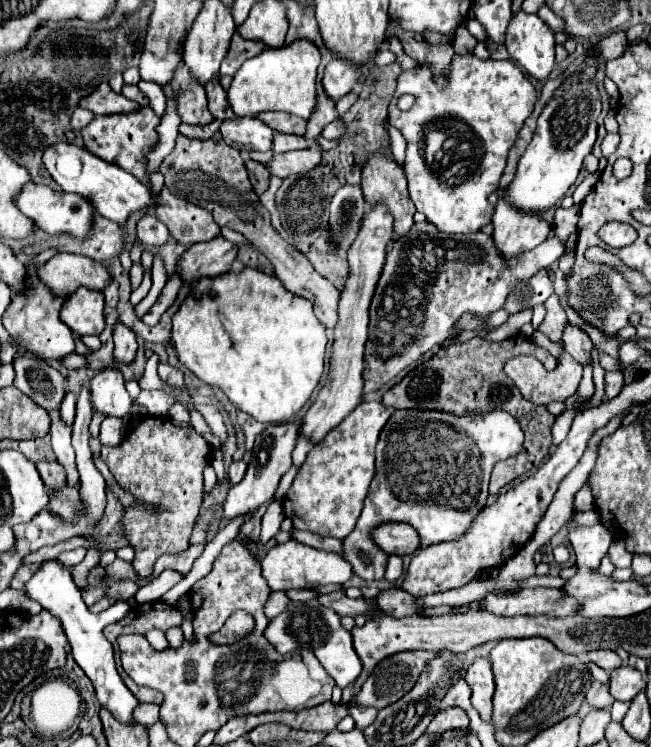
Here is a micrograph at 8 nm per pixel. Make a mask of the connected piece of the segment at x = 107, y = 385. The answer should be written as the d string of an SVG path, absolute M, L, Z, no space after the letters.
M105 370L93 376L91 384L91 406L93 412L103 414L105 418L125 418L131 406L131 398L125 390L125 382L121 372L117 370Z

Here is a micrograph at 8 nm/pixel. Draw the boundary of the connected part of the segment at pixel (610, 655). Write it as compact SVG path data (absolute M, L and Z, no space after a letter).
M593 650L593 652L587 654L587 660L597 664L599 668L603 668L605 672L611 672L617 666L621 666L621 658L611 650Z

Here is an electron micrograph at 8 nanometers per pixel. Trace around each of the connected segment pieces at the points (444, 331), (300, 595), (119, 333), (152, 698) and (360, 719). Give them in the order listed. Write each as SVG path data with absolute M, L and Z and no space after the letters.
M431 222L413 224L407 238L397 240L389 244L387 248L387 260L371 302L371 322L369 322L369 340L365 344L365 362L369 366L369 372L365 376L365 394L381 388L385 382L389 382L393 376L397 376L401 370L405 370L411 362L421 358L427 350L439 346L453 330L455 322L463 312L473 312L477 316L491 314L503 306L503 300L507 298L507 292L515 280L533 276L537 270L551 266L561 258L565 250L565 244L555 236L549 234L549 238L533 248L531 252L525 252L519 256L519 260L503 260L499 252L495 252L495 246L491 244L491 236L483 232L475 234L443 234L439 232Z
M287 590L286 594L291 596L293 602L307 602L307 600L319 598L319 592L315 592L315 590Z
M119 324L113 332L113 340L115 340L115 358L123 364L133 364L135 354L137 354L135 334L127 326Z
M117 664L117 668L119 668L119 674L121 674L121 678L123 678L125 686L133 692L133 696L135 696L139 702L155 702L155 704L161 704L161 702L163 702L163 696L159 696L159 692L157 692L157 690L137 686L137 684L135 684L127 674L125 674L125 670L121 668L121 664Z
M357 705L349 708L349 714L351 714L353 720L357 722L357 728L359 728L359 730L365 730L369 724L373 724L373 720L375 720L375 716L378 714L378 710L373 707Z

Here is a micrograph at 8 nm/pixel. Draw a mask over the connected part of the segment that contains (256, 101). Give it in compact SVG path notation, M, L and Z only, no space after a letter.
M309 40L285 44L283 48L269 48L259 56L243 62L227 90L227 100L235 116L257 116L269 110L283 110L299 118L309 118L315 106L315 76L321 54Z

